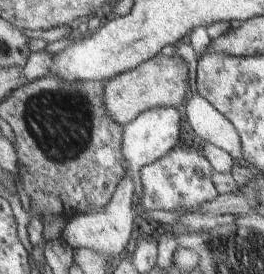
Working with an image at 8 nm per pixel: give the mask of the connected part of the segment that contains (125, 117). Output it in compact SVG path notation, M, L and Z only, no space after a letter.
M158 53L152 60L147 60L134 70L123 72L108 81L104 90L106 112L112 116L112 120L125 125L132 124L138 116L152 108L180 106L184 104L184 96L188 96L190 77L190 66L181 56L174 54L167 57Z

